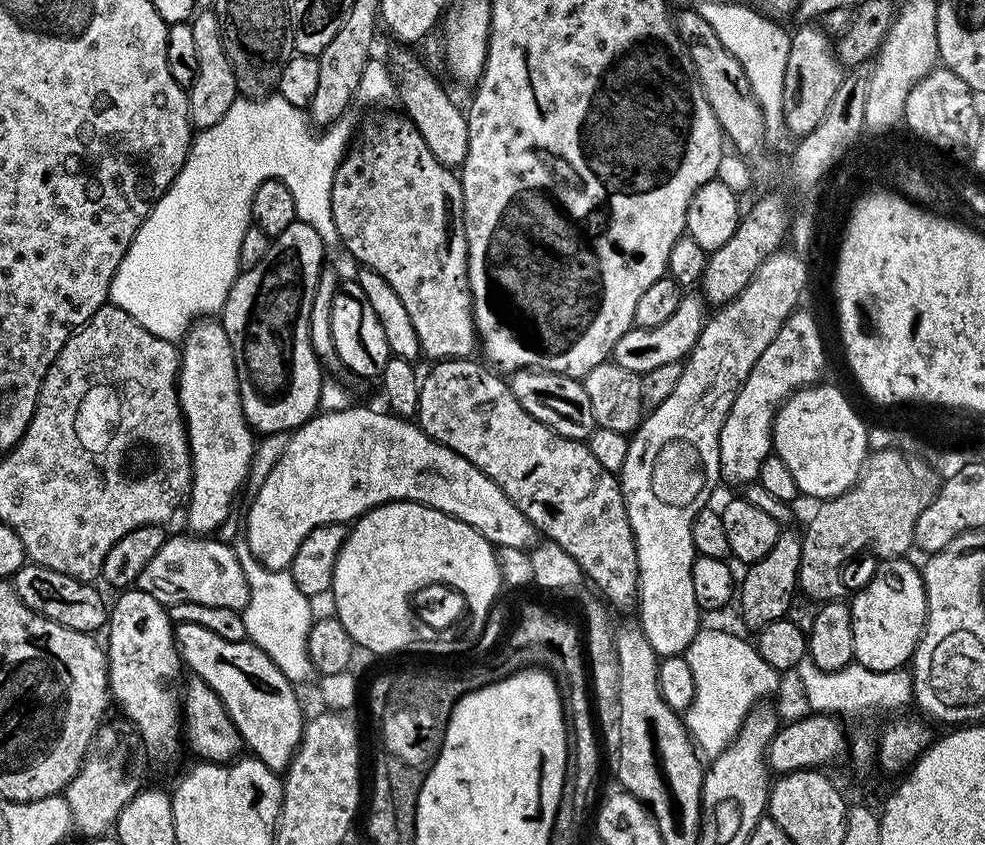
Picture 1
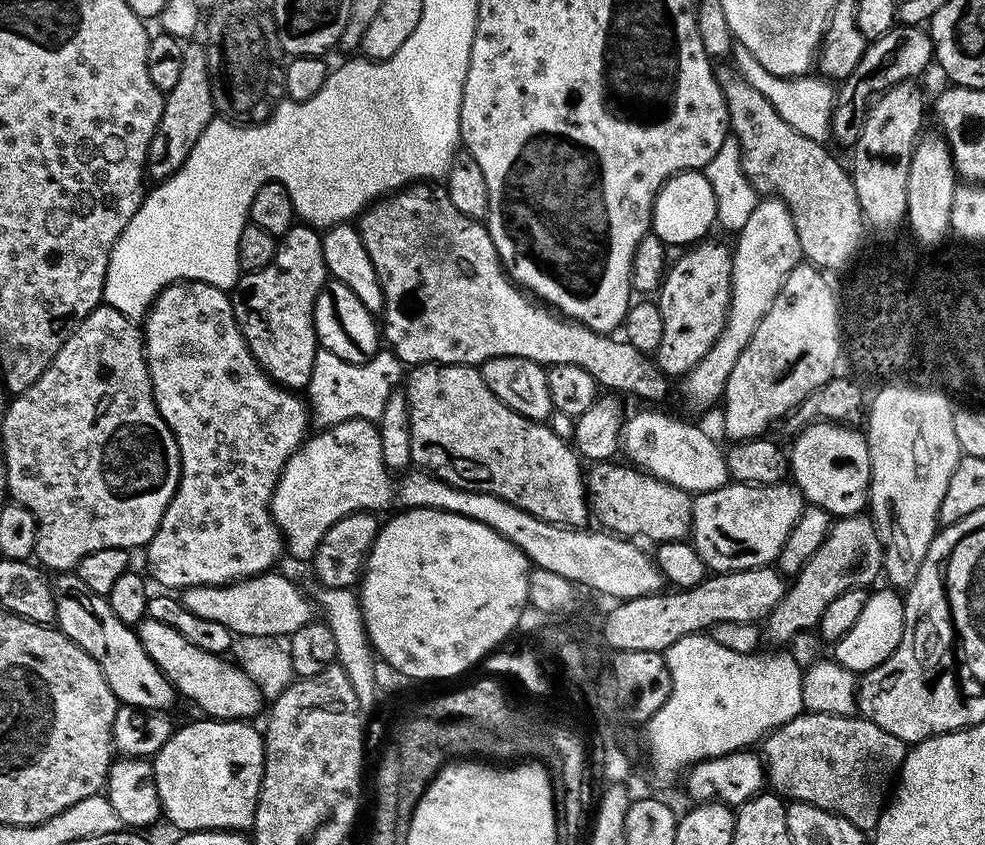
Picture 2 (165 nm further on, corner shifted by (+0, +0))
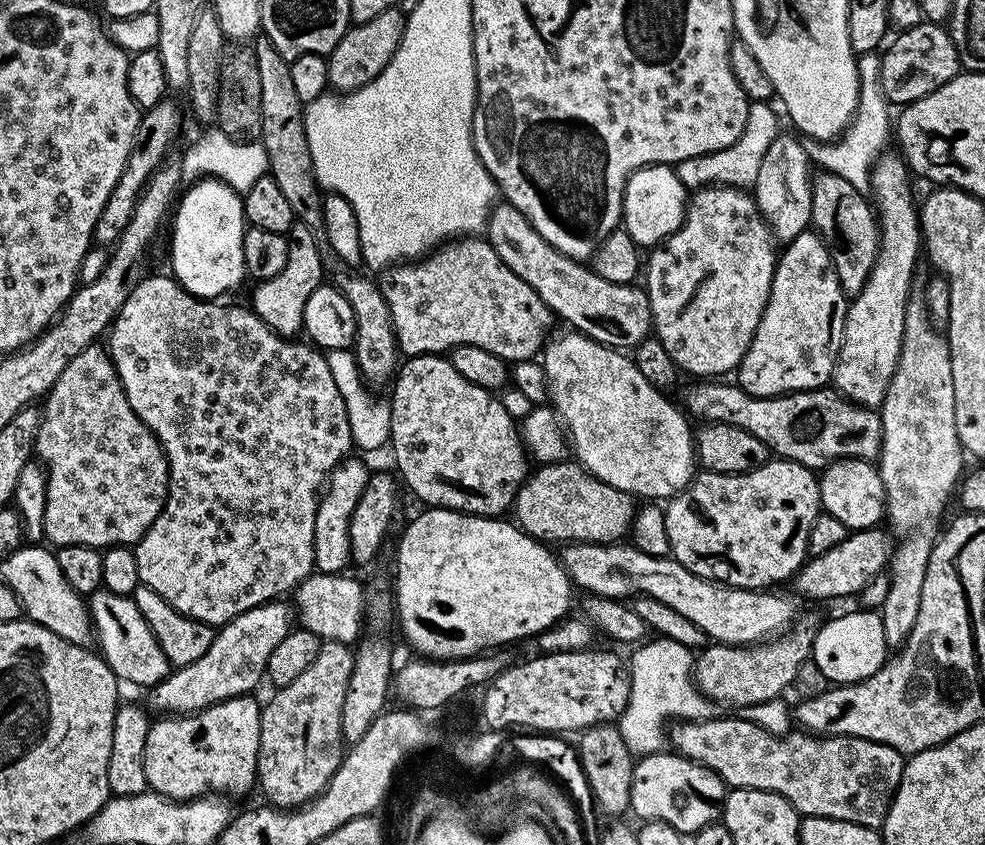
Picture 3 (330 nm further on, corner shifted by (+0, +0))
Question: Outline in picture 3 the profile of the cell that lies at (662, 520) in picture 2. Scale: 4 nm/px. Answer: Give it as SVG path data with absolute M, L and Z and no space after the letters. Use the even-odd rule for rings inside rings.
M566 459L559 460L557 464L539 465L517 488L511 511L516 512L515 523L526 535L533 536L535 540L547 542L549 545L563 546L566 544L614 544L623 541L629 535L637 507L637 501L628 492L602 482L597 476L587 472L583 464Z

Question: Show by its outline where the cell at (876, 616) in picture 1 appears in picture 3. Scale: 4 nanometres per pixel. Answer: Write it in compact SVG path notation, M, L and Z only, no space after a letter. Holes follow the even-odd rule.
M859 610L848 612L845 616L836 616L833 620L825 619L816 631L812 659L826 674L833 685L857 684L873 676L889 659L890 649L886 642L886 630L882 630L882 618L879 611Z

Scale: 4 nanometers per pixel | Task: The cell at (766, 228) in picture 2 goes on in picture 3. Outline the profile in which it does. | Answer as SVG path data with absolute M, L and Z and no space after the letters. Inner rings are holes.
M781 134L774 138L774 142L770 142L770 150L766 150L766 155L762 158L754 189L758 210L768 223L773 237L780 242L798 238L798 234L809 231L812 223L814 168L804 149L804 140L792 136Z

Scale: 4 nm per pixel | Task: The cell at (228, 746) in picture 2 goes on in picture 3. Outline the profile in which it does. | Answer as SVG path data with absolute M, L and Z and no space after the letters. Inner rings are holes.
M252 694L247 696L235 696L229 700L223 700L221 704L211 704L208 708L203 708L200 712L191 714L168 714L160 721L153 723L146 734L146 782L149 789L160 796L167 796L169 800L195 800L209 794L228 794L224 792L233 792L240 796L243 792L248 792L257 783L256 763L258 762L258 738L260 737L260 707Z

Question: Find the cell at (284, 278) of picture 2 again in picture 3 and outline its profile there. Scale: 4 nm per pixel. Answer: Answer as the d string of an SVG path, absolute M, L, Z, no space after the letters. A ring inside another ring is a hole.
M293 224L292 229L286 234L290 254L286 257L286 267L274 278L261 280L255 285L252 292L250 307L253 312L270 326L280 336L289 338L297 335L304 327L304 315L306 314L306 302L310 302L310 294L318 290L325 283L326 267L323 258L319 256L318 246L315 245L314 237L304 224Z

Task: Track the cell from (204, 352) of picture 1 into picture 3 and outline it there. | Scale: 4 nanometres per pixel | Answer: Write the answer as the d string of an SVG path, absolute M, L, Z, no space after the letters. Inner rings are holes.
M165 274L165 276L147 276L148 275L145 275L136 281L134 290L130 290L126 302L120 307L120 313L118 313L115 320L112 321L111 329L106 336L108 353L112 355L116 373L122 382L122 390L130 402L134 414L138 414L138 418L142 418L144 425L158 438L158 442L164 451L164 456L168 459L168 497L164 503L164 509L158 514L158 518L154 518L150 530L146 530L146 534L134 548L136 561L138 562L138 574L140 575L141 585L150 590L154 590L154 594L162 594L162 598L166 598L166 602L170 602L170 606L174 606L174 610L178 610L182 614L186 614L195 620L200 620L203 624L219 626L228 623L229 620L234 619L235 616L242 614L246 610L256 608L259 604L266 604L283 597L280 596L283 592L289 591L288 593L291 593L300 587L300 583L303 582L304 579L313 575L316 562L314 558L314 518L320 505L322 489L325 487L328 477L331 476L332 472L340 465L341 460L349 459L351 452L348 451L353 451L354 445L350 432L350 421L347 417L346 403L343 401L342 394L339 393L338 386L335 385L334 375L330 374L330 367L327 365L326 355L321 349L308 342L299 344L299 339L296 338L280 336L274 330L270 330L270 326L266 326L266 322L262 322L262 318L258 318L258 314L253 312L251 307L244 306L244 308L239 308L236 304L224 304L228 302L204 300L201 296L190 294L176 279L168 274Z

